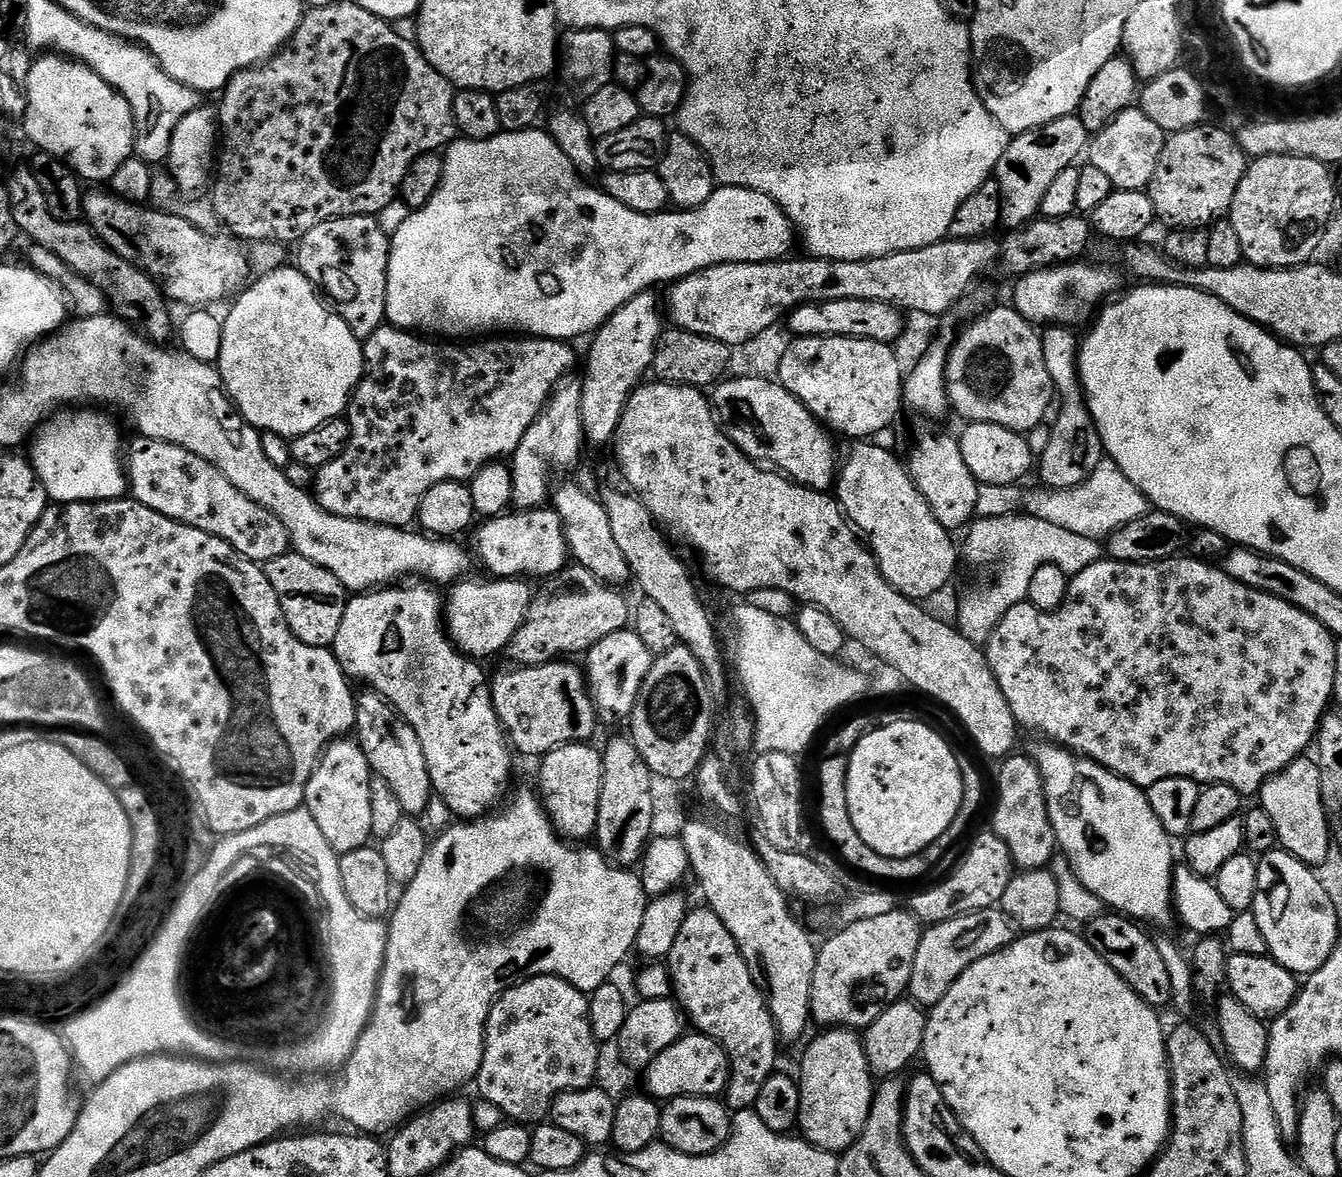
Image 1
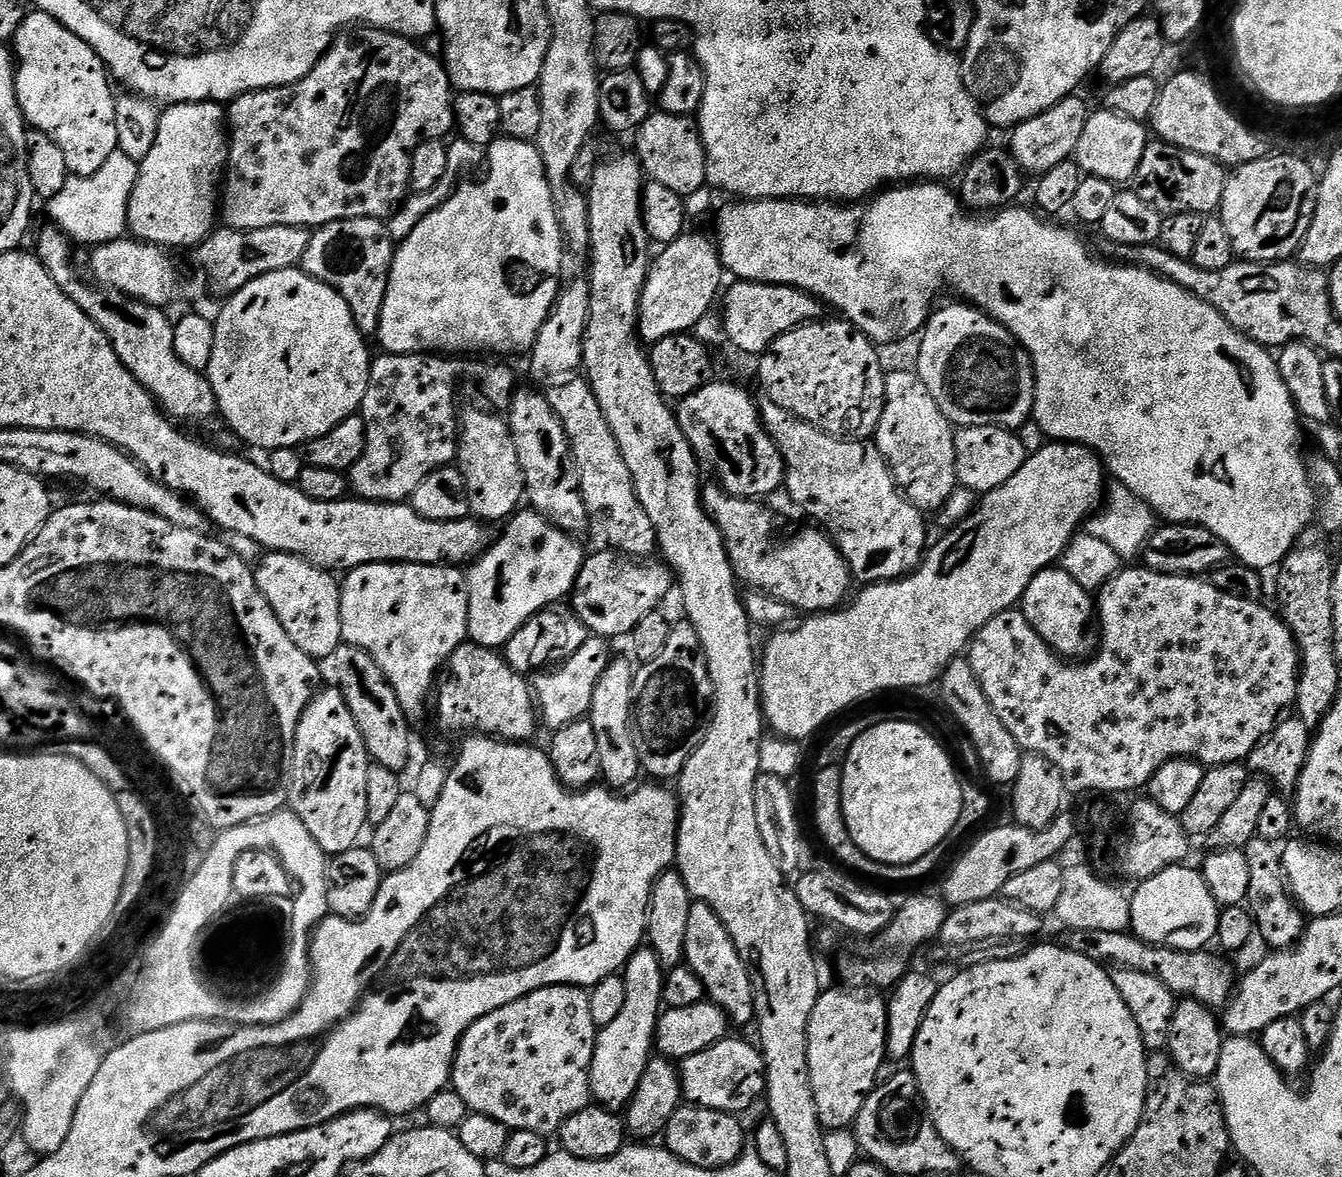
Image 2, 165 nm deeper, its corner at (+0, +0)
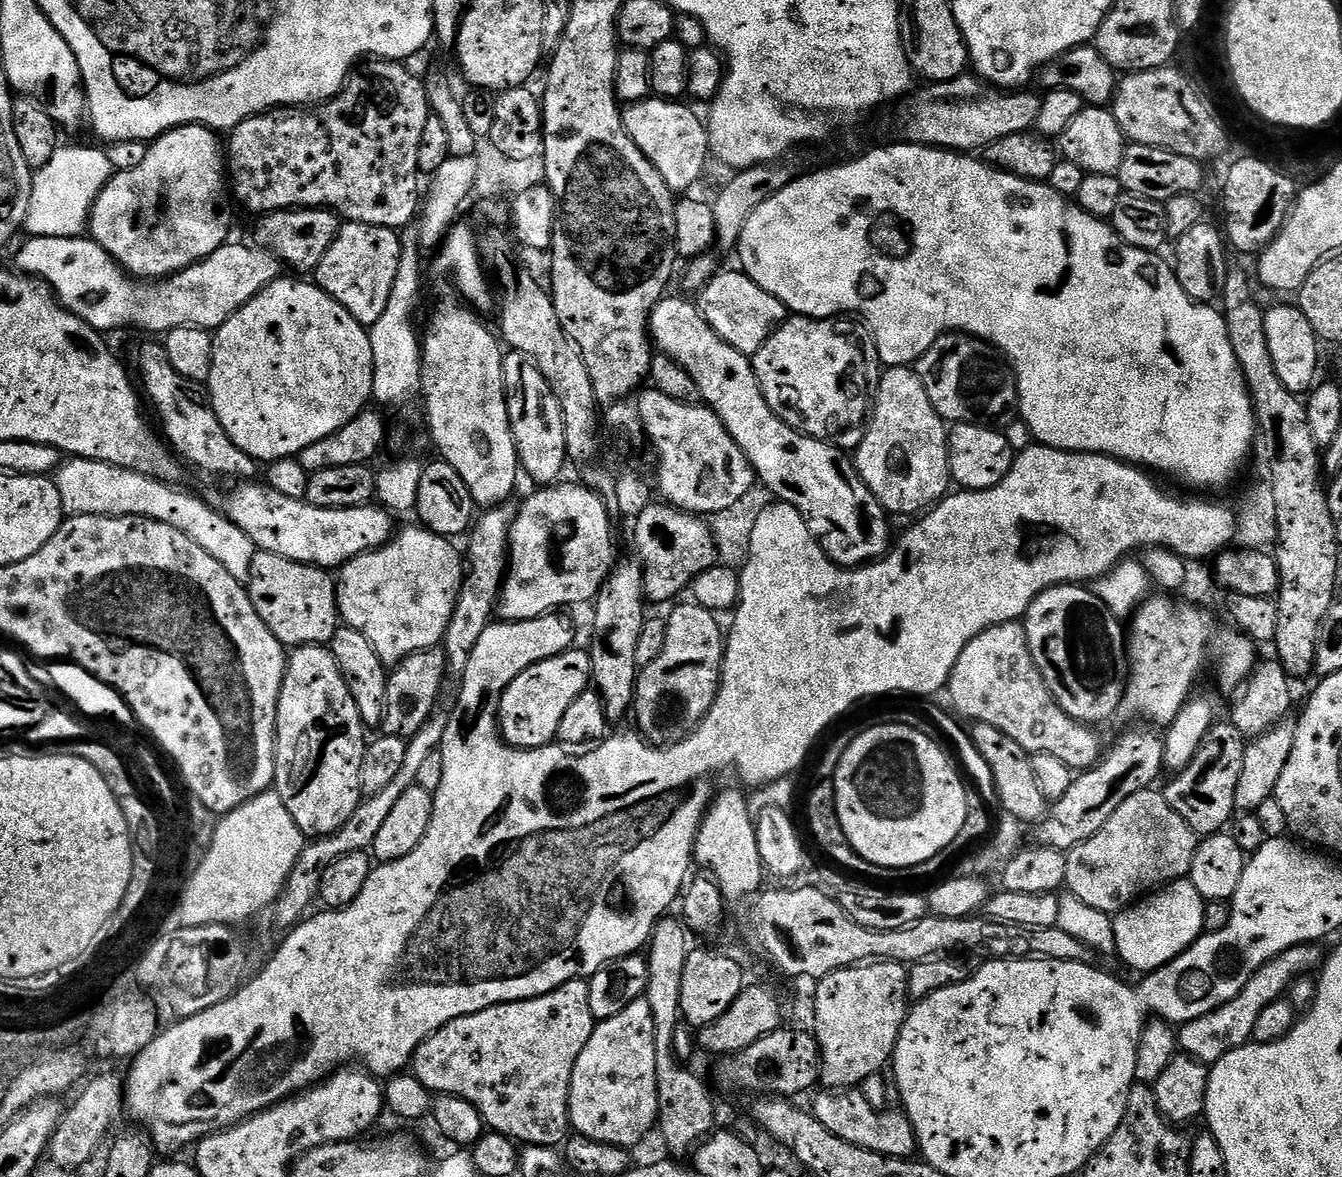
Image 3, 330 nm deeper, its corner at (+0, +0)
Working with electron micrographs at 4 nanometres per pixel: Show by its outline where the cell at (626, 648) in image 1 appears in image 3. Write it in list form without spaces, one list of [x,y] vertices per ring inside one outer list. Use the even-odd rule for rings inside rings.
[[[579,646],[567,648],[562,654],[539,660],[534,666],[522,670],[510,686],[500,695],[500,705],[496,711],[496,718],[500,721],[500,739],[510,748],[541,748],[553,743],[558,734],[558,726],[562,722],[566,709],[578,698],[578,694],[589,691],[592,684],[592,658],[587,651]]]

